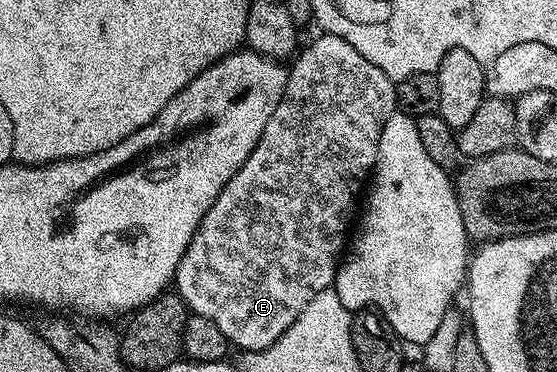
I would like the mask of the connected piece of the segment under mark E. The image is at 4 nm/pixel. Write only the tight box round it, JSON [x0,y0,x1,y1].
[174,35,397,353]

